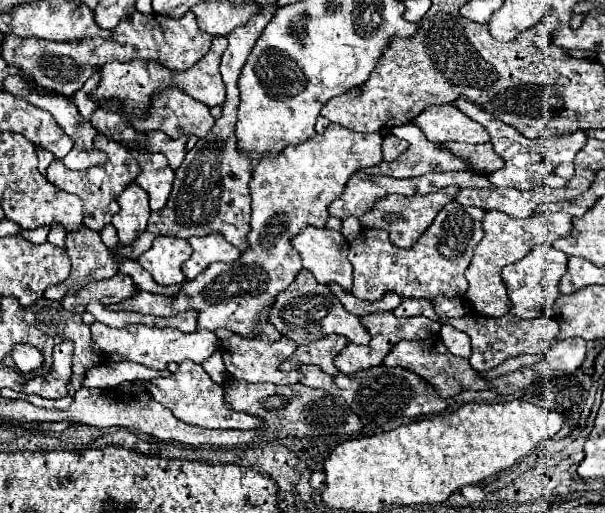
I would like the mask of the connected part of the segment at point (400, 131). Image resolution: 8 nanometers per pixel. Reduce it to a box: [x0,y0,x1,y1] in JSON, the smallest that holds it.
[365,122,471,179]

